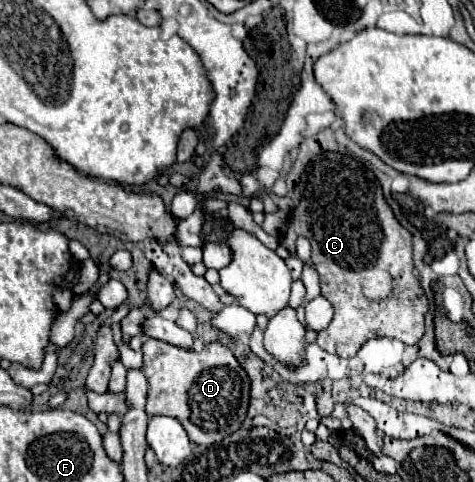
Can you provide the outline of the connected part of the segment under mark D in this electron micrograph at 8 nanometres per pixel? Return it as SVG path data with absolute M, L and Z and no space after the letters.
M145 341L143 371L149 381L145 403L149 417L169 415L179 419L189 439L197 445L215 445L223 441L223 437L235 433L235 429L241 429L249 409L251 379L233 351L223 343L213 341L197 353L167 345L165 341Z

